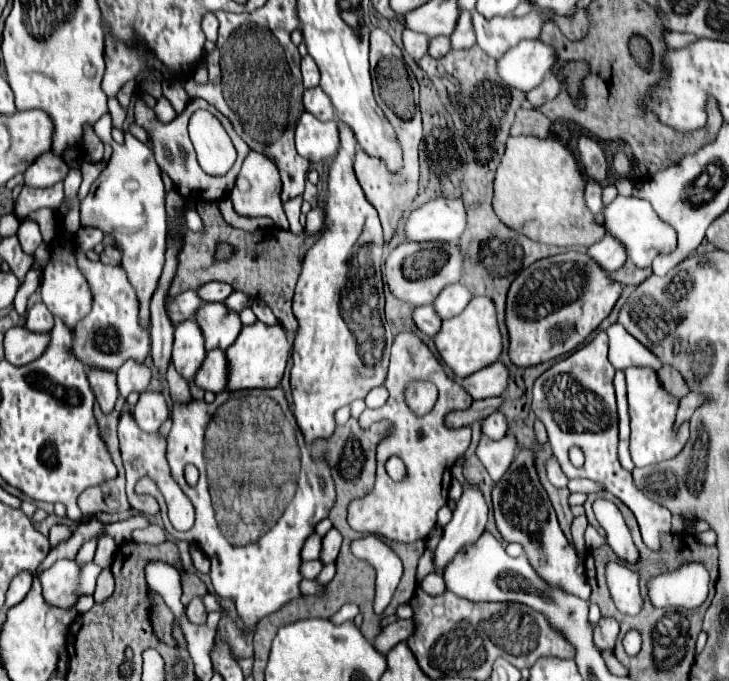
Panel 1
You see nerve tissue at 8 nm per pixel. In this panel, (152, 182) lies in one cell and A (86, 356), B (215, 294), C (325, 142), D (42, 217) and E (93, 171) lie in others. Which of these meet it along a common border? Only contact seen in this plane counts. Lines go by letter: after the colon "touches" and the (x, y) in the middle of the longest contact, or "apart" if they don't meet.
A: touches (136, 295)
B: apart
C: apart
D: apart
E: touches (103, 169)

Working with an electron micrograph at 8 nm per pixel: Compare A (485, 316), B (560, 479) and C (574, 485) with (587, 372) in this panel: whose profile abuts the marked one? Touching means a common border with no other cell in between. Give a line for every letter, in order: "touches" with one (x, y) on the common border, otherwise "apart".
A: apart
B: touches (561, 467)
C: touches (589, 479)

